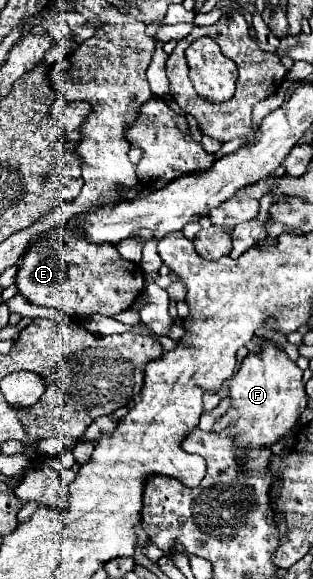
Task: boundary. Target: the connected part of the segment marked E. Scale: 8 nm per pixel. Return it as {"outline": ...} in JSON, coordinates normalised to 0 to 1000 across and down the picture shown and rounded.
{"outline":[[[173,396],[121,413],[70,444],[51,496],[96,523],[173,530],[217,544],[371,544],[415,534],[460,503],[454,461],[390,447],[364,423],[288,423],[243,399],[204,420],[192,416],[198,409]]]}

